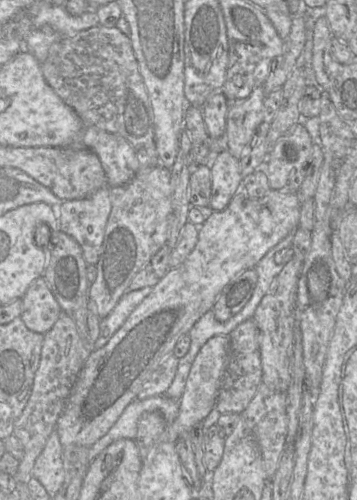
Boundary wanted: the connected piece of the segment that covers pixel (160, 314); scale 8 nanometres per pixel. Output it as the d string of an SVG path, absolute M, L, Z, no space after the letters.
M270 189L261 198L251 198L243 190L239 190L231 199L227 207L222 211L213 211L206 209L205 222L199 226L198 241L194 249L187 256L185 261L179 266L170 268L164 277L152 288L151 292L141 301L141 303L132 311L127 317L122 326L113 334L106 345L100 349L94 350L86 359L77 380L74 384L72 392L68 401L59 416L56 423L56 430L62 446L71 444L91 447L98 439L104 436L109 429L114 425L120 417L124 409L130 402L136 399L137 393L141 389L143 383L149 378L151 373L156 369L159 363L173 352L177 341L184 335L188 334L193 325L209 310L212 310L216 299L222 290L228 285L236 276L247 269L254 268L259 260L276 244L278 244L290 232L294 232L299 227L301 203L295 192L281 192Z

